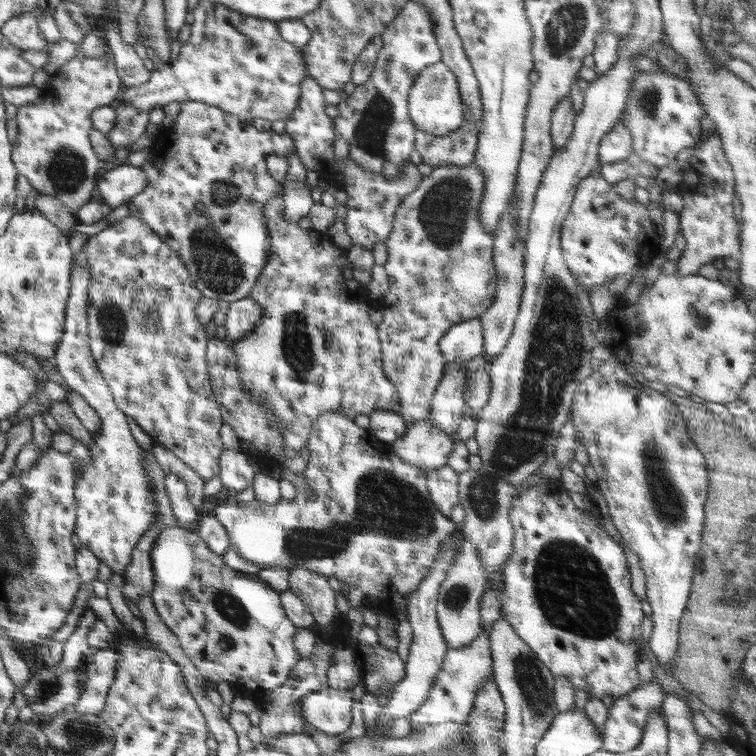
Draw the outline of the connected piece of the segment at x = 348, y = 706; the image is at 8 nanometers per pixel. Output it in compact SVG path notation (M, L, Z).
M322 689L308 694L300 709L302 719L309 731L320 730L328 735L340 734L348 730L352 723L352 689Z

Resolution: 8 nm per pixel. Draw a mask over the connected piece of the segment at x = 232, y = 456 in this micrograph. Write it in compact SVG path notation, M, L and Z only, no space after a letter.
M224 449L219 458L219 476L229 490L240 492L252 486L253 478L260 468L241 450Z

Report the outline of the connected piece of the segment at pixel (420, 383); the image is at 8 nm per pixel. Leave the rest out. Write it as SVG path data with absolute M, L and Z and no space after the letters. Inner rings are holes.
M474 160L464 167L445 165L434 168L398 206L392 232L385 240L388 257L383 267L389 276L390 290L379 304L382 322L377 325L377 333L383 354L382 370L396 389L399 402L397 413L408 427L429 416L430 399L445 375L447 363L438 341L453 326L479 318L496 296L493 238L486 235L480 223L479 205L484 192L486 177Z

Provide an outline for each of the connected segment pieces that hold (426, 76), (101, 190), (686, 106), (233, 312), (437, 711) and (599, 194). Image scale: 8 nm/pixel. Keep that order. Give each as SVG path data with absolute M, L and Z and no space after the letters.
M442 62L427 66L408 91L408 114L415 128L432 136L444 136L464 124L463 106L456 75Z
M123 164L114 170L103 171L96 184L97 199L113 209L146 188L146 174L142 168Z
M660 68L660 72L656 73L639 71L620 118L633 138L632 154L650 162L659 170L672 164L681 150L696 144L701 138L700 120L704 113L691 86Z
M251 297L230 303L224 322L227 341L231 343L250 334L262 315L262 305Z
M486 626L469 646L458 650L447 650L440 674L436 674L434 686L430 688L428 698L418 706L416 712L412 712L407 717L414 730L421 731L431 724L462 724L468 720L476 693L481 689L482 683L493 674L488 638L488 626Z
M601 173L585 177L578 184L560 240L566 266L588 294L597 286L608 286L617 276L632 273L636 266L647 267L662 251L662 234L650 219L647 206L614 193Z

